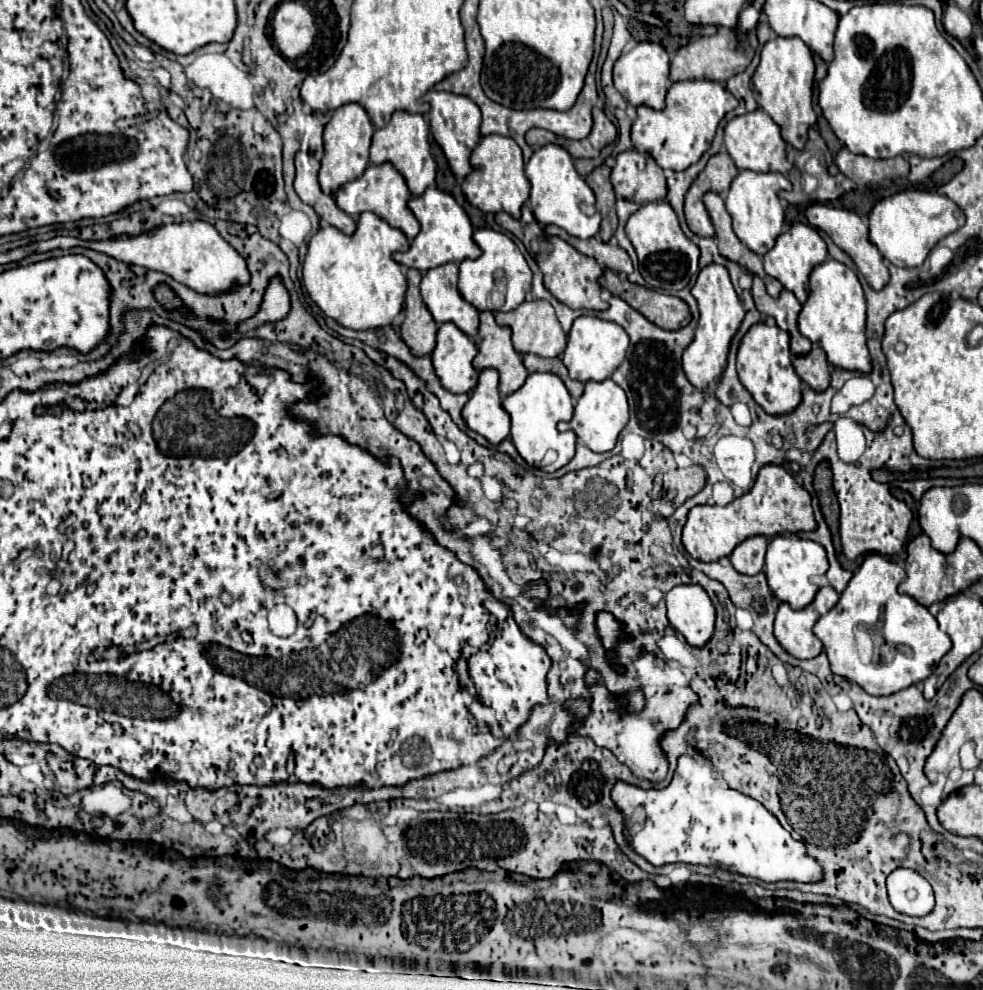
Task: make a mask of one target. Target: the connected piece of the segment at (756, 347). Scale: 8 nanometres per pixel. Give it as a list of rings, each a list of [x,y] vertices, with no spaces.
[[[759,322],[749,328],[741,340],[737,352],[737,372],[741,384],[753,396],[753,400],[771,416],[783,416],[793,412],[801,402],[801,380],[793,370],[789,352],[789,334],[777,326]]]

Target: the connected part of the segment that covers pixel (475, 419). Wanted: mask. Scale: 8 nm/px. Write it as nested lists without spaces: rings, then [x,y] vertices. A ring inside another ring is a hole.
[[[483,370],[479,374],[479,384],[475,386],[469,402],[463,408],[463,420],[467,422],[467,426],[471,430],[475,430],[477,434],[485,436],[491,444],[499,444],[501,440],[505,440],[509,436],[509,414],[503,410],[501,406],[501,396],[499,396],[499,372],[497,370]]]

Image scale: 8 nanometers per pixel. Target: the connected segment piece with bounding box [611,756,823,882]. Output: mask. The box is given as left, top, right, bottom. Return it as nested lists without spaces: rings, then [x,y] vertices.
[[[689,756],[679,758],[675,776],[665,790],[641,790],[625,782],[617,782],[611,794],[617,806],[623,810],[627,824],[625,826],[627,840],[631,842],[637,854],[641,854],[645,860],[649,860],[655,866],[663,866],[671,862],[721,866],[743,876],[759,878],[763,882],[777,882],[777,880],[817,882],[823,874],[819,870],[819,864],[813,858],[807,858],[803,842],[795,842],[761,802],[731,788],[723,788],[713,766],[701,764],[695,758]]]

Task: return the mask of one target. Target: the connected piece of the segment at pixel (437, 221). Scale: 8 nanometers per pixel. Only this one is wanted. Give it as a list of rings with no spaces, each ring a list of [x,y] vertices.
[[[427,188],[421,196],[415,196],[409,200],[409,208],[415,214],[415,218],[419,220],[421,232],[415,236],[415,240],[407,252],[393,254],[395,262],[399,262],[407,268],[417,268],[417,270],[425,272],[425,270],[431,270],[431,268],[447,264],[447,262],[459,264],[467,258],[479,258],[481,250],[473,240],[471,220],[451,194],[437,190],[437,188]]]

